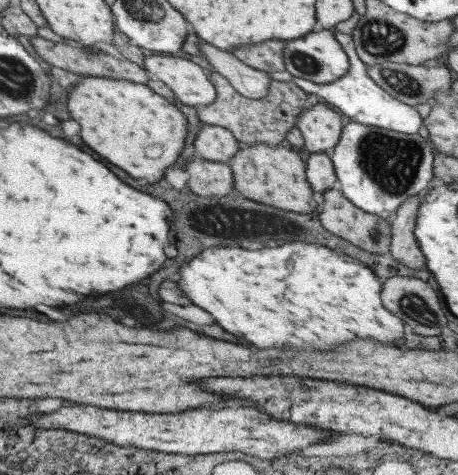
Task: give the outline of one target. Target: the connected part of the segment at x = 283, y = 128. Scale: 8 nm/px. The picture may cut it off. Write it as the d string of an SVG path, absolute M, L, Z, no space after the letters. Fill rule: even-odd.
M212 71L212 81L217 97L213 103L198 107L198 118L203 124L219 125L231 131L238 139L247 144L266 143L277 146L286 139L287 132L295 126L298 115L305 105L305 93L292 81L279 82L272 80L269 93L261 99L249 99L239 94L220 73Z

